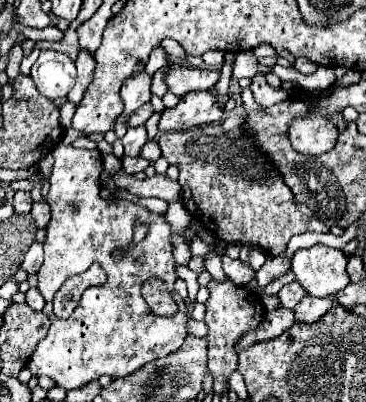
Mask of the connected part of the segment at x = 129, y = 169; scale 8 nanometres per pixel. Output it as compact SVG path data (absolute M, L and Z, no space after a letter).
M124 156L122 158L122 169L128 174L135 174L144 171L149 166L149 161L142 157L131 158Z

